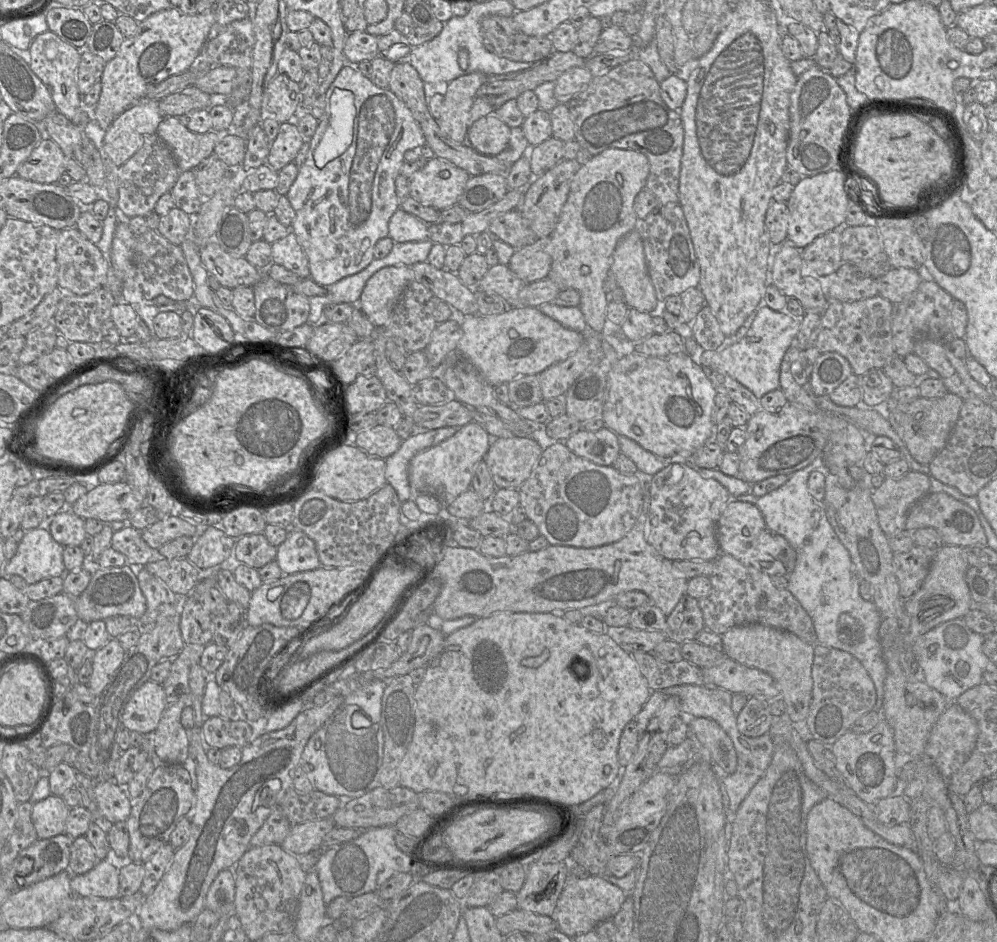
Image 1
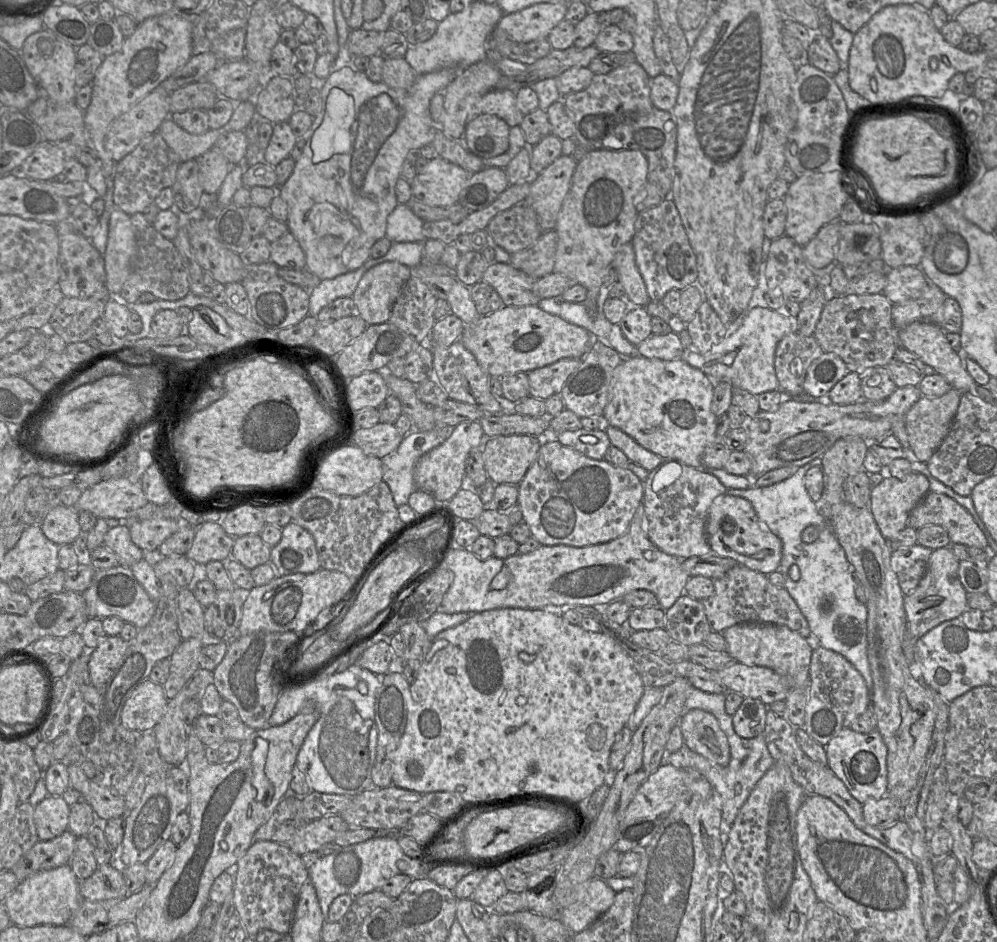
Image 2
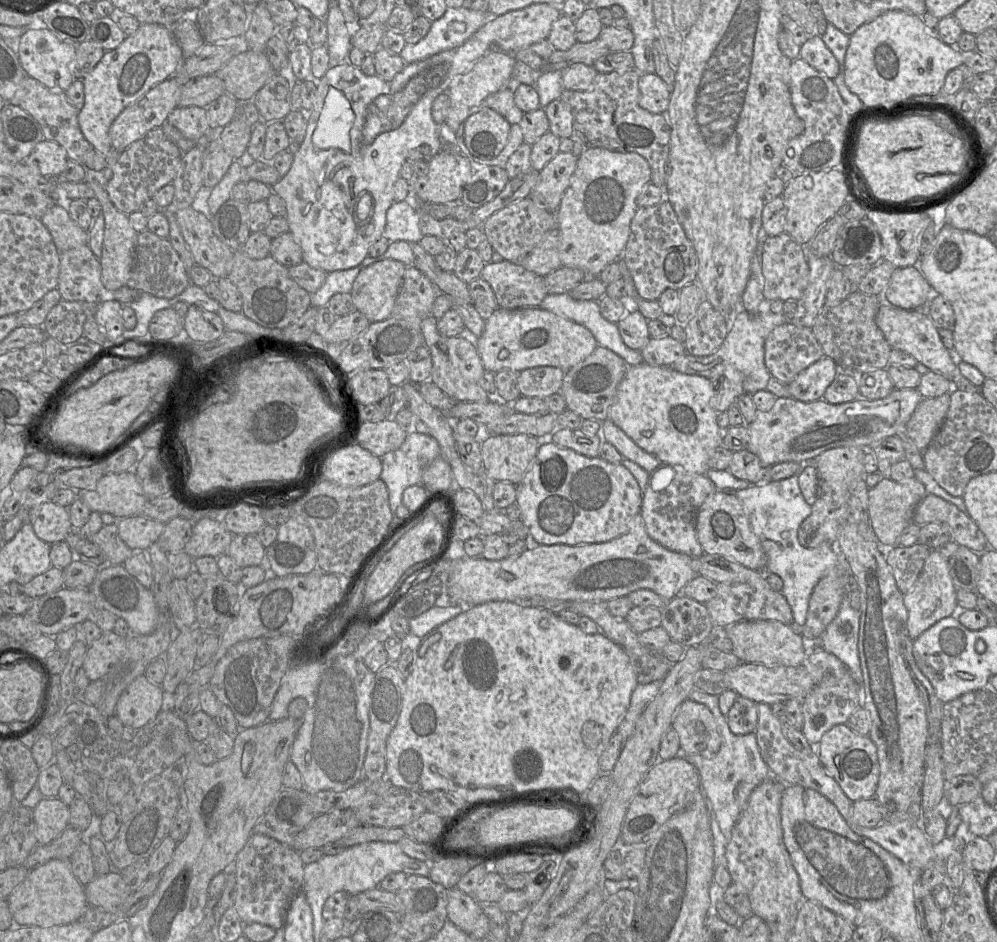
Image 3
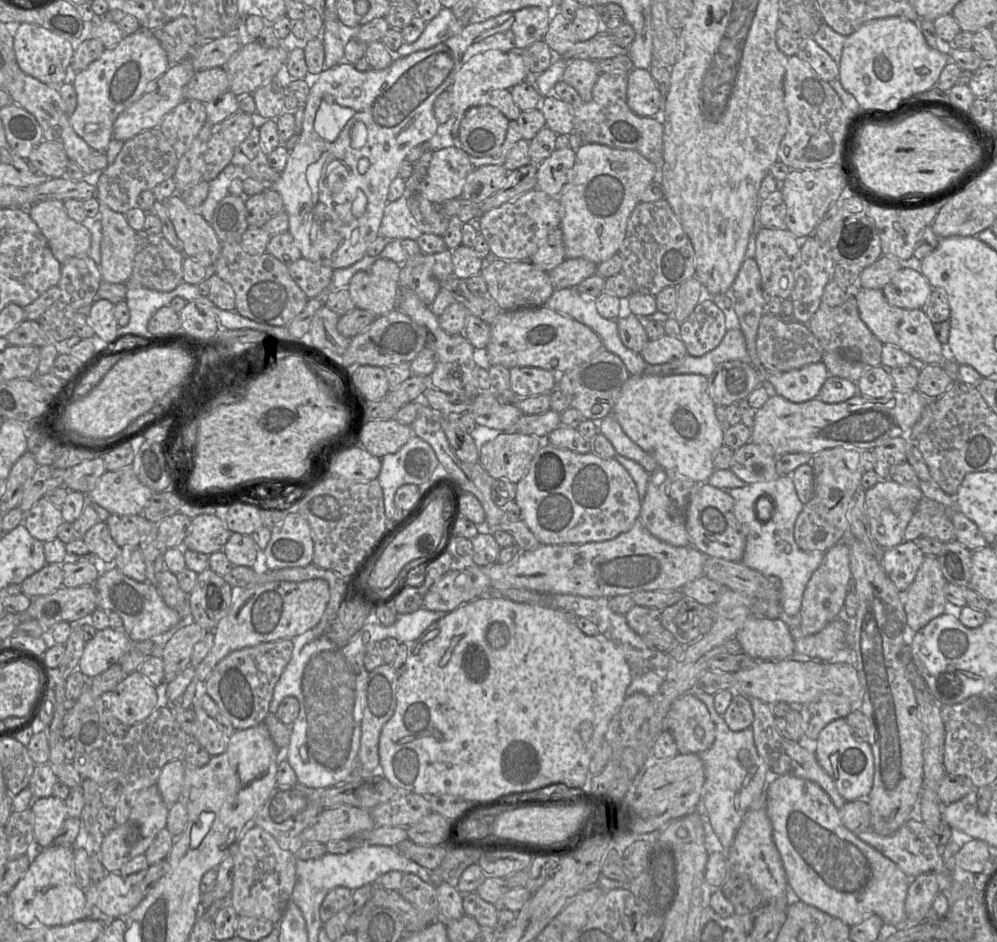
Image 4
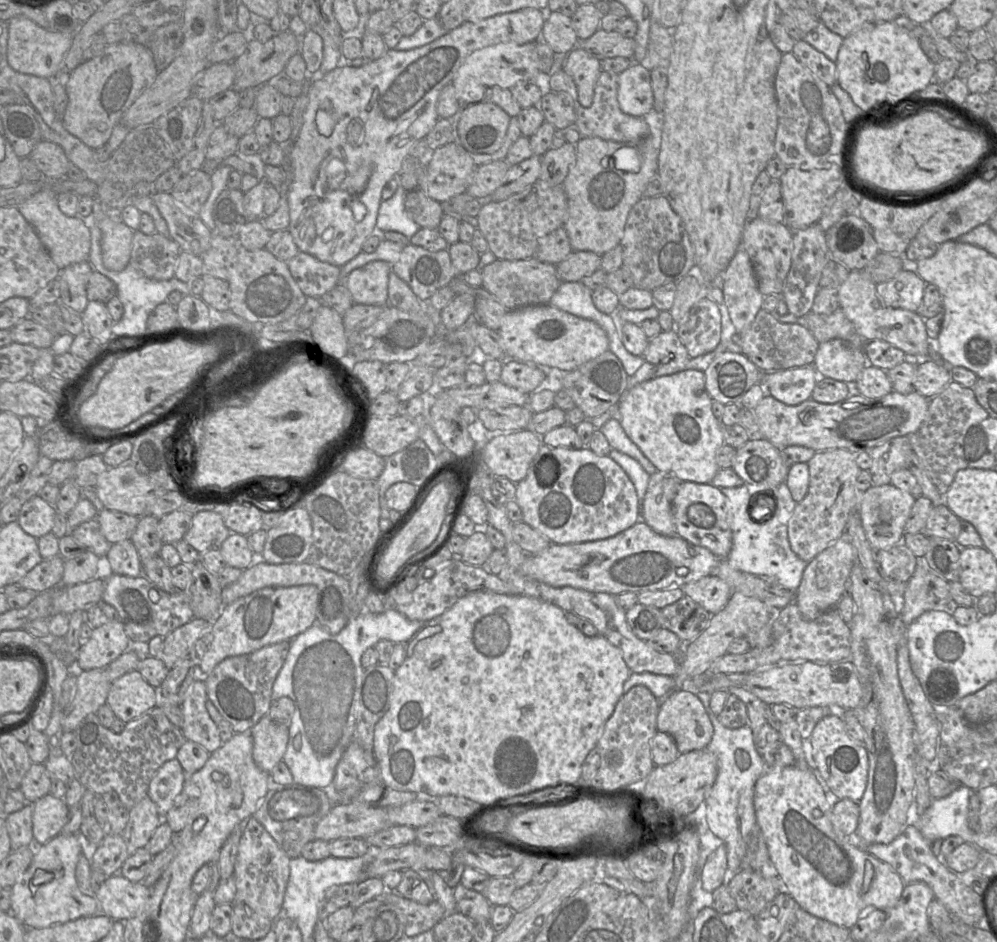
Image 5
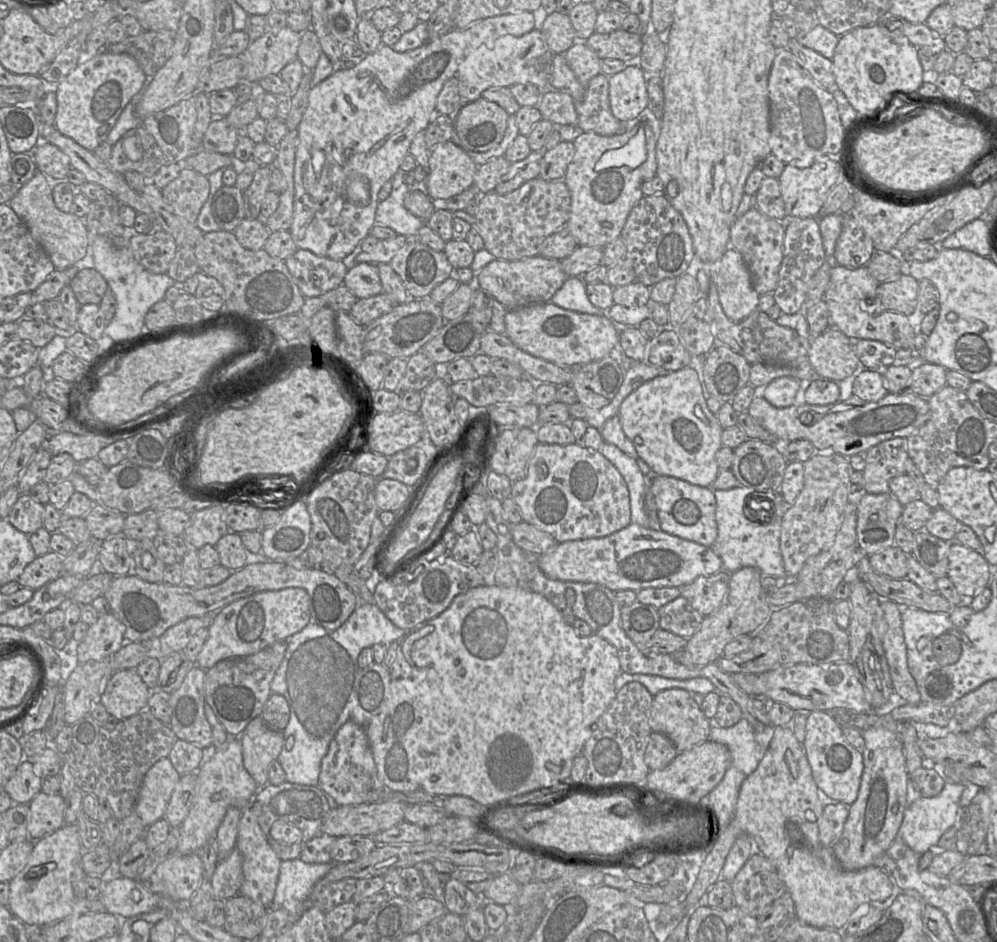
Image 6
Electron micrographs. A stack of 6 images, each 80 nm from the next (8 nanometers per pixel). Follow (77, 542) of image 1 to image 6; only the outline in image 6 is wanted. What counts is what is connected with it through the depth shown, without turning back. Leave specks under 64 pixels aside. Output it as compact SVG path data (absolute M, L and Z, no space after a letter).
M21 494L12 507L7 519L17 530L30 535L43 527L44 505Z

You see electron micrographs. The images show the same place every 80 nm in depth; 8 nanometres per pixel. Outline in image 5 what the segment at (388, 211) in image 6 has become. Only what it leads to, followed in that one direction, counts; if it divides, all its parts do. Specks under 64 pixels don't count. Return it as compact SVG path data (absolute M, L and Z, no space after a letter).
M399 185L392 197L382 200L377 216L377 232L396 231L411 238L421 228L405 209L406 193Z

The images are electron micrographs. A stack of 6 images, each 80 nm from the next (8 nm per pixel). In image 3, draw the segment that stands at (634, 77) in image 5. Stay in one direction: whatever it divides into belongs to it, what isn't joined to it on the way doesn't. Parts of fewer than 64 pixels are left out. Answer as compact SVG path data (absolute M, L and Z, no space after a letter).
M655 73L641 74L639 78L639 105L653 114L666 113L671 88Z

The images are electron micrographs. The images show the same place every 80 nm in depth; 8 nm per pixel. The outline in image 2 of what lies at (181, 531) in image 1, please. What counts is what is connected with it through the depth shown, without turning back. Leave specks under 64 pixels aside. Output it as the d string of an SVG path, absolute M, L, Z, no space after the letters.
M178 519L130 520L132 541L146 554L157 554L161 544L176 533L183 523Z

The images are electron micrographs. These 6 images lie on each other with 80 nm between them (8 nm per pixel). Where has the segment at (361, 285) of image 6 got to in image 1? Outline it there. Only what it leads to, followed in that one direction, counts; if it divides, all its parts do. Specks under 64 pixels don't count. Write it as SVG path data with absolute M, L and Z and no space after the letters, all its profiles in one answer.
M386 266L366 282L357 306L376 327L384 326L404 289L414 280L411 266Z

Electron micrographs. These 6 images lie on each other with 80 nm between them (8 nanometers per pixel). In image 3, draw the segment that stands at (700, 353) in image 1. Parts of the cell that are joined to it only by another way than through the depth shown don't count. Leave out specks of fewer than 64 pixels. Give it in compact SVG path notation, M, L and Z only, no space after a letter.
M761 310L756 314L743 311L737 314L732 328L716 352L709 356L694 356L685 353L679 357L671 367L681 373L699 375L711 380L724 374L725 370L738 370L742 374L744 393L753 395L765 390L771 374L765 365L765 340L771 331L788 322L783 313L772 313L768 310Z

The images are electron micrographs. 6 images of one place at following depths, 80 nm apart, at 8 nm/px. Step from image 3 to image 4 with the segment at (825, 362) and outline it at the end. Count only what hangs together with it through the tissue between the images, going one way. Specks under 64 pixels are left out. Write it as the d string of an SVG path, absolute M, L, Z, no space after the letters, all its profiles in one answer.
M822 361L788 372L759 371L762 382L769 381L778 396L793 403L803 403L817 398L824 382L830 376Z

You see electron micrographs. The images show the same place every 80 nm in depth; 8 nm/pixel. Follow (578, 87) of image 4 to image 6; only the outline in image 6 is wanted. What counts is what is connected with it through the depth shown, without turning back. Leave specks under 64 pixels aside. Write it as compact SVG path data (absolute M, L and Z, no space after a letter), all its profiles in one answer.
M576 41L566 52L565 58L581 85L601 73L601 59L586 45Z

